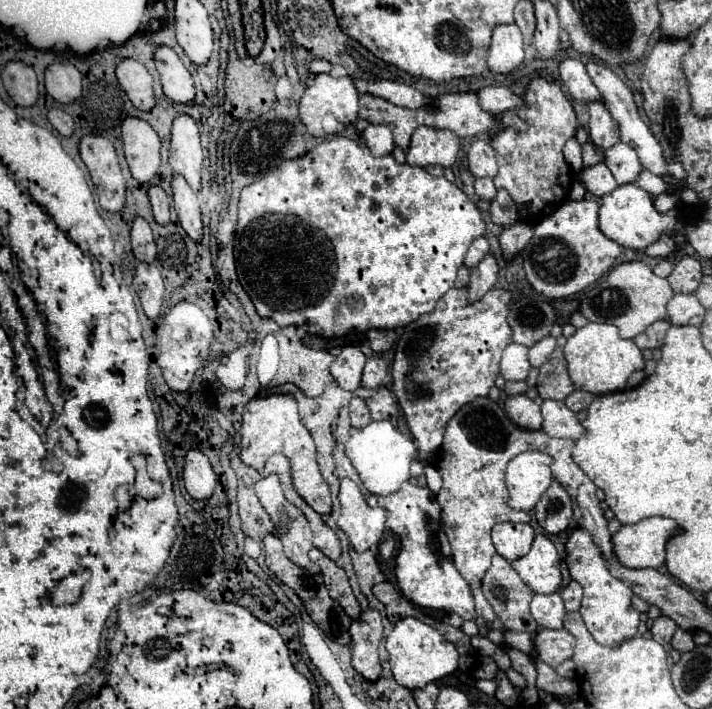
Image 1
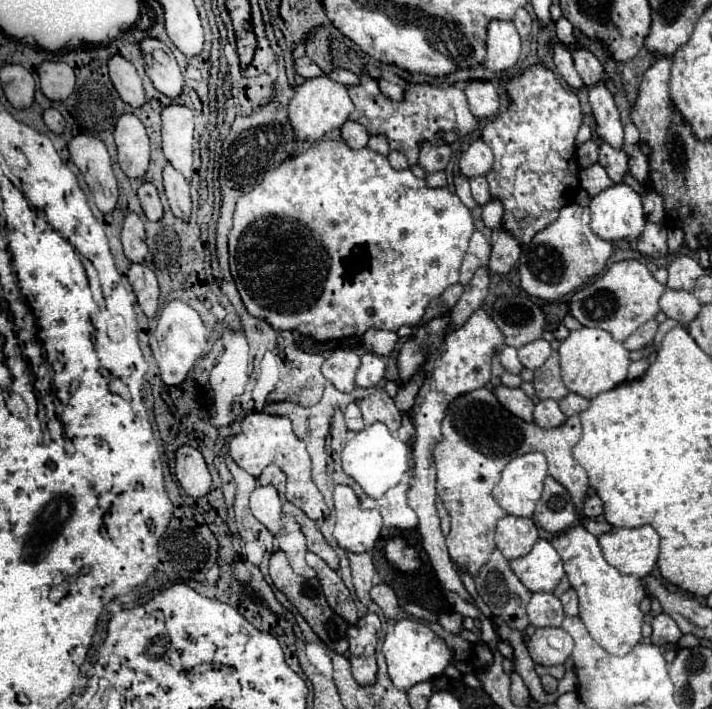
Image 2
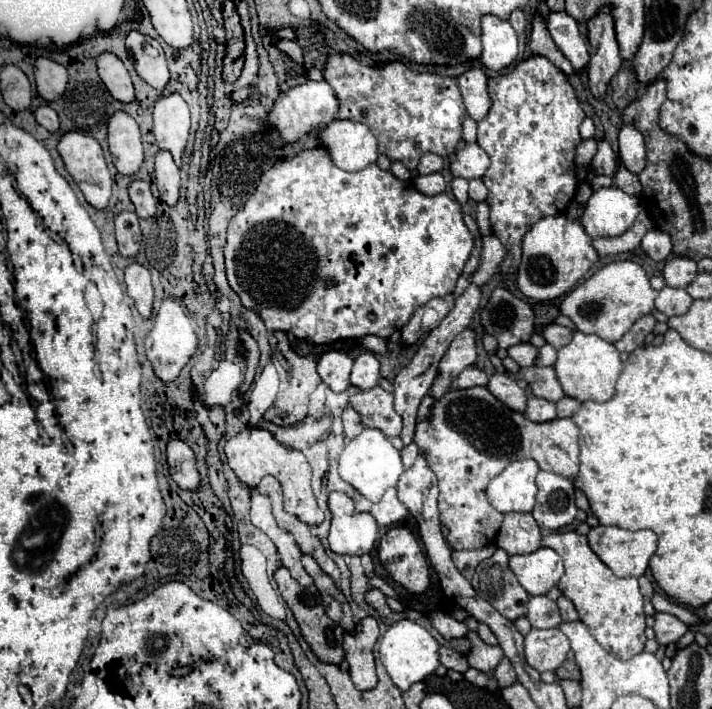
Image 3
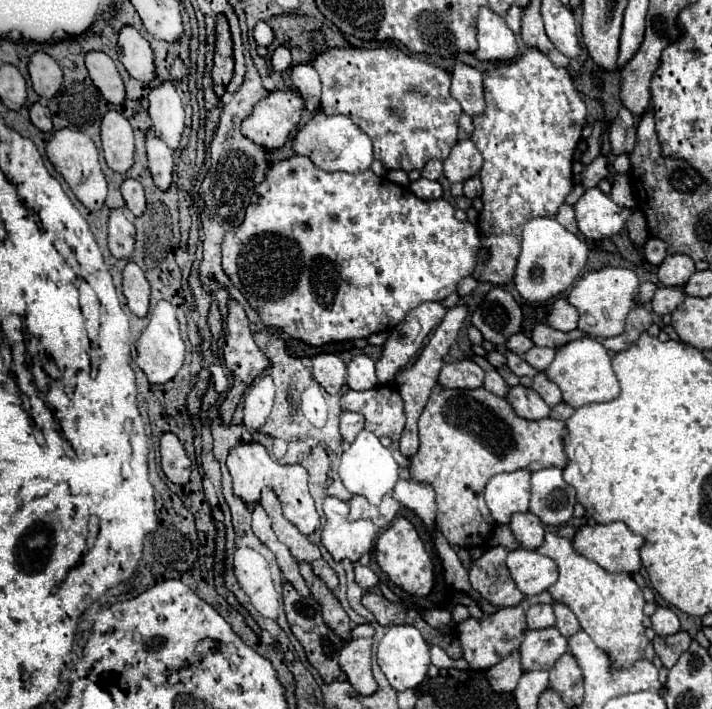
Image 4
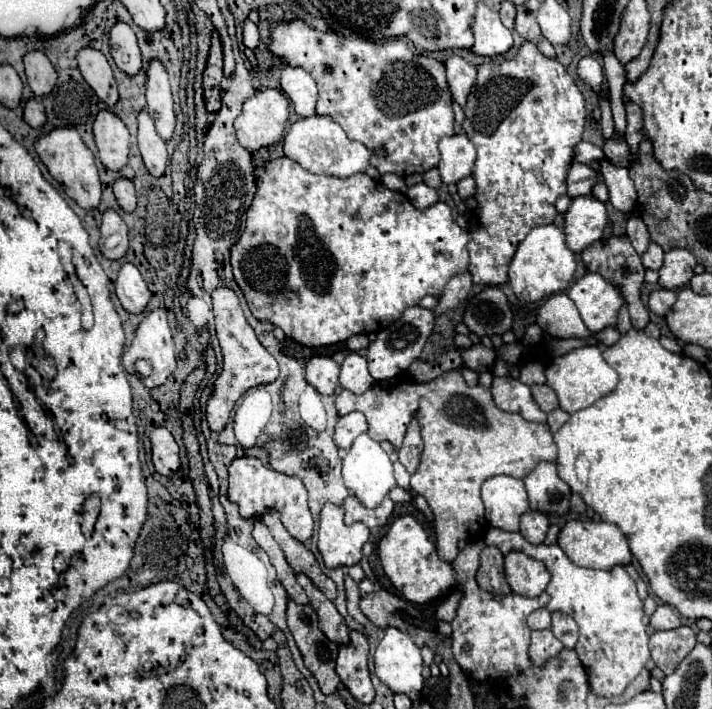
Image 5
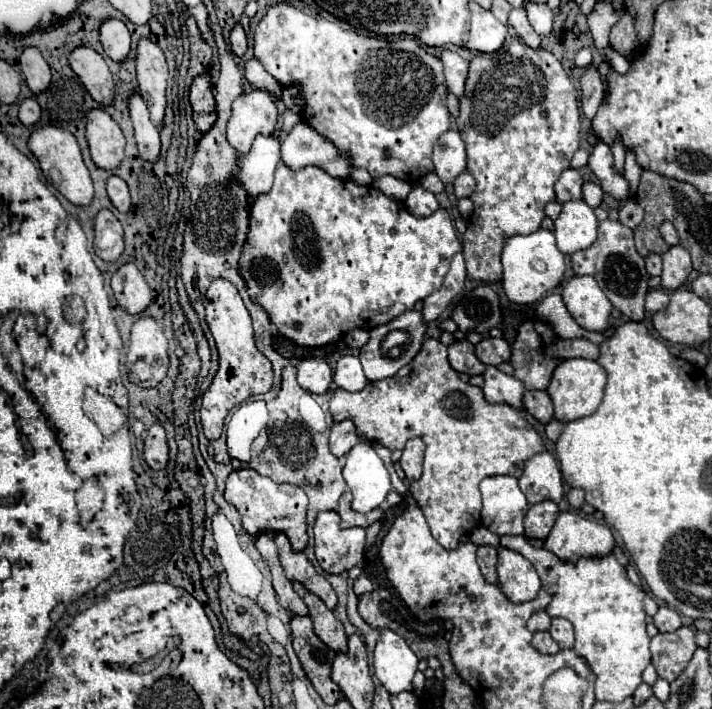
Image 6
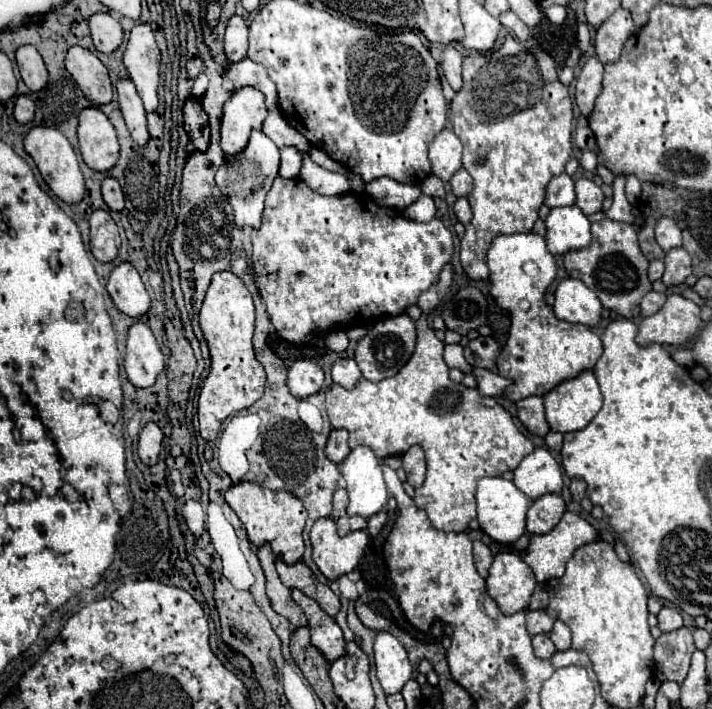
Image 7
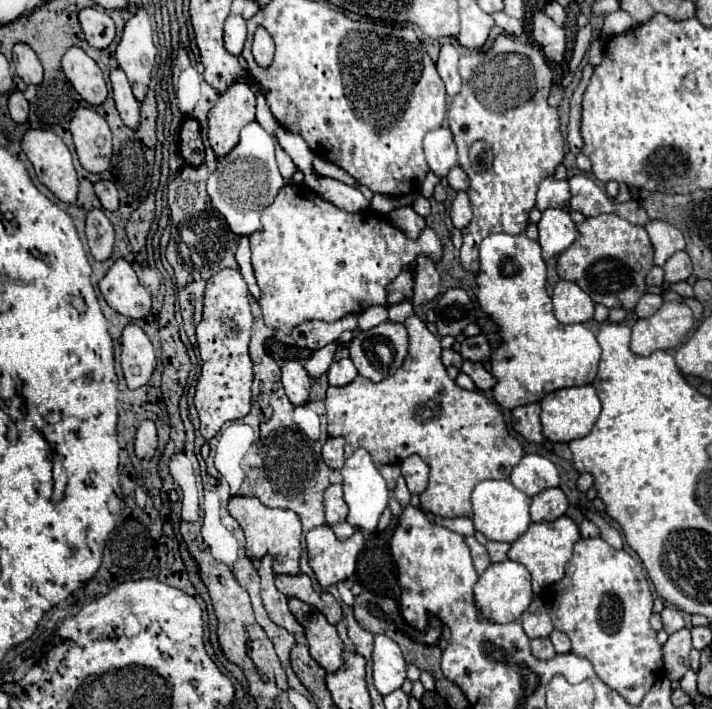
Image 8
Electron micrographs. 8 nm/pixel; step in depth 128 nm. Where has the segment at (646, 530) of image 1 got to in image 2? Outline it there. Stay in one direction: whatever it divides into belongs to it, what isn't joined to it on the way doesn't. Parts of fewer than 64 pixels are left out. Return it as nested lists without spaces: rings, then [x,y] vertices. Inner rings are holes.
[[[652,526],[612,528],[598,536],[598,544],[606,562],[620,574],[646,578],[656,566],[658,534]]]

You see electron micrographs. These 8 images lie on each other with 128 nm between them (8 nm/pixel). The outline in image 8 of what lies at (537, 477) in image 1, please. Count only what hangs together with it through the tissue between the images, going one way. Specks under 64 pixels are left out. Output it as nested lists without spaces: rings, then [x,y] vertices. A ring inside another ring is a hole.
[[[484,480],[484,482],[476,484],[470,497],[473,510],[471,519],[474,528],[478,532],[482,532],[486,536],[486,540],[512,544],[516,538],[520,538],[526,532],[526,528],[532,522],[530,514],[528,514],[528,504],[532,500],[524,492],[520,492],[510,480]]]

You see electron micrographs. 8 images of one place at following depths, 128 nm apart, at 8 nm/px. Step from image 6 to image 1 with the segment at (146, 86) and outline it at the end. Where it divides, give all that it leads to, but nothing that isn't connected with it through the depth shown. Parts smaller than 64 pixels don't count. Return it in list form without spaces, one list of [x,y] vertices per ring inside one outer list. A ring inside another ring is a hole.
[[[180,114],[170,130],[170,166],[182,174],[186,182],[198,190],[202,168],[202,146],[196,122],[188,114]]]

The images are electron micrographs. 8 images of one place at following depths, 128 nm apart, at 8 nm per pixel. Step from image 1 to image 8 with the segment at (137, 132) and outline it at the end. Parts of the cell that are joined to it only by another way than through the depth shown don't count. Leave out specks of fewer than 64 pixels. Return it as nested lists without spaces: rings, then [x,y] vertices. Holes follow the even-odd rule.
[[[78,108],[70,122],[70,132],[82,168],[94,174],[104,172],[112,158],[112,132],[106,120],[90,108]]]

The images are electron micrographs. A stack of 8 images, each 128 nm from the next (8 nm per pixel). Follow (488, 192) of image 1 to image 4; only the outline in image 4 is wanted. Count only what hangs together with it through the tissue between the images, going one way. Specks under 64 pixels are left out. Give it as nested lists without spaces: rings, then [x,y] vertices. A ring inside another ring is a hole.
[[[478,176],[468,178],[464,182],[464,196],[466,198],[476,198],[476,196],[480,196],[480,192],[482,192],[482,184],[480,184],[480,178]]]

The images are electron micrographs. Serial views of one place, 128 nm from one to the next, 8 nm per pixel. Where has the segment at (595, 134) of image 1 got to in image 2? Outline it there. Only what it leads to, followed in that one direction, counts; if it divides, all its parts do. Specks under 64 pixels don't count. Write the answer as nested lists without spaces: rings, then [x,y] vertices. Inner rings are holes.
[[[600,80],[594,86],[588,88],[590,94],[590,106],[592,106],[592,114],[596,118],[596,132],[602,140],[606,140],[612,148],[620,150],[622,148],[622,138],[624,138],[624,130],[622,130],[622,122],[620,122],[620,114],[614,106],[614,98],[612,92],[606,88],[606,82]]]

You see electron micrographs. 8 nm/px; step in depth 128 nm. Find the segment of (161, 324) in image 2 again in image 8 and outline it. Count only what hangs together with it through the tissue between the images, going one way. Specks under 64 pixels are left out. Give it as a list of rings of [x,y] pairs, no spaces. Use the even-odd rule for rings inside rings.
[[[128,324],[122,332],[122,372],[128,388],[144,386],[156,368],[154,346],[140,326]]]

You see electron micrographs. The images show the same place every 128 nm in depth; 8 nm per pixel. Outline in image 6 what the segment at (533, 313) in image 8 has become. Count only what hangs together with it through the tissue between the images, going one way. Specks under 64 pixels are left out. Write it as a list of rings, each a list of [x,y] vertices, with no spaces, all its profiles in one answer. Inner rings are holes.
[[[536,230],[526,236],[510,236],[504,240],[502,246],[502,286],[510,302],[514,304],[534,304],[538,302],[544,292],[550,292],[556,288],[564,276],[564,254],[556,248],[554,234],[550,230]],[[526,320],[516,334],[516,340],[512,344],[512,356],[510,356],[510,366],[514,368],[514,376],[524,382],[526,390],[546,390],[554,370],[570,358],[588,358],[596,360],[600,356],[600,348],[592,344],[588,338],[572,338],[564,340],[554,334],[550,325],[541,321]]]

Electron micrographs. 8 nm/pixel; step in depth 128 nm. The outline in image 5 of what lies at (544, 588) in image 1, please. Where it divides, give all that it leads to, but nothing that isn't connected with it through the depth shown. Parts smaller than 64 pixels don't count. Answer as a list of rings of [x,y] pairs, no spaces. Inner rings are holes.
[[[510,552],[504,556],[504,576],[514,594],[524,598],[536,598],[550,582],[546,566],[522,552]]]

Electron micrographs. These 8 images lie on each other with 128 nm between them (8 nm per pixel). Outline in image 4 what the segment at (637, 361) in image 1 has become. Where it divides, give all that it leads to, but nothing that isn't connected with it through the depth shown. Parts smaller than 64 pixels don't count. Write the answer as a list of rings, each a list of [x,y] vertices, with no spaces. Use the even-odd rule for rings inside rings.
[[[588,336],[572,340],[556,350],[554,362],[544,370],[544,374],[562,390],[562,400],[572,408],[580,408],[590,402],[614,400],[620,394],[620,382],[610,366],[610,356],[606,348]]]

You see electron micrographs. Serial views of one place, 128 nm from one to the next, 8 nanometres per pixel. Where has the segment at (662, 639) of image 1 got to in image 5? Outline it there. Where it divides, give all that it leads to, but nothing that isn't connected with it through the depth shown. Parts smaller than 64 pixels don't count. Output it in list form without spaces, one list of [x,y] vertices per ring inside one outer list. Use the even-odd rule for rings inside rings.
[[[660,604],[656,612],[650,616],[650,626],[654,630],[672,630],[672,628],[678,628],[680,624],[682,622],[680,622],[678,610],[668,604]]]

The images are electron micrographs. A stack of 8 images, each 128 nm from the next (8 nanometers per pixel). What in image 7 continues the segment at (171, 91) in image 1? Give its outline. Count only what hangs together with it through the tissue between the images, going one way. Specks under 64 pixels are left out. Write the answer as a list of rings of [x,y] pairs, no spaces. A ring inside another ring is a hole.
[[[98,12],[98,14],[90,16],[88,24],[90,24],[90,36],[92,36],[98,52],[110,54],[112,50],[116,50],[122,44],[122,28],[120,28],[120,22],[116,20],[116,16],[112,16],[108,12]]]

